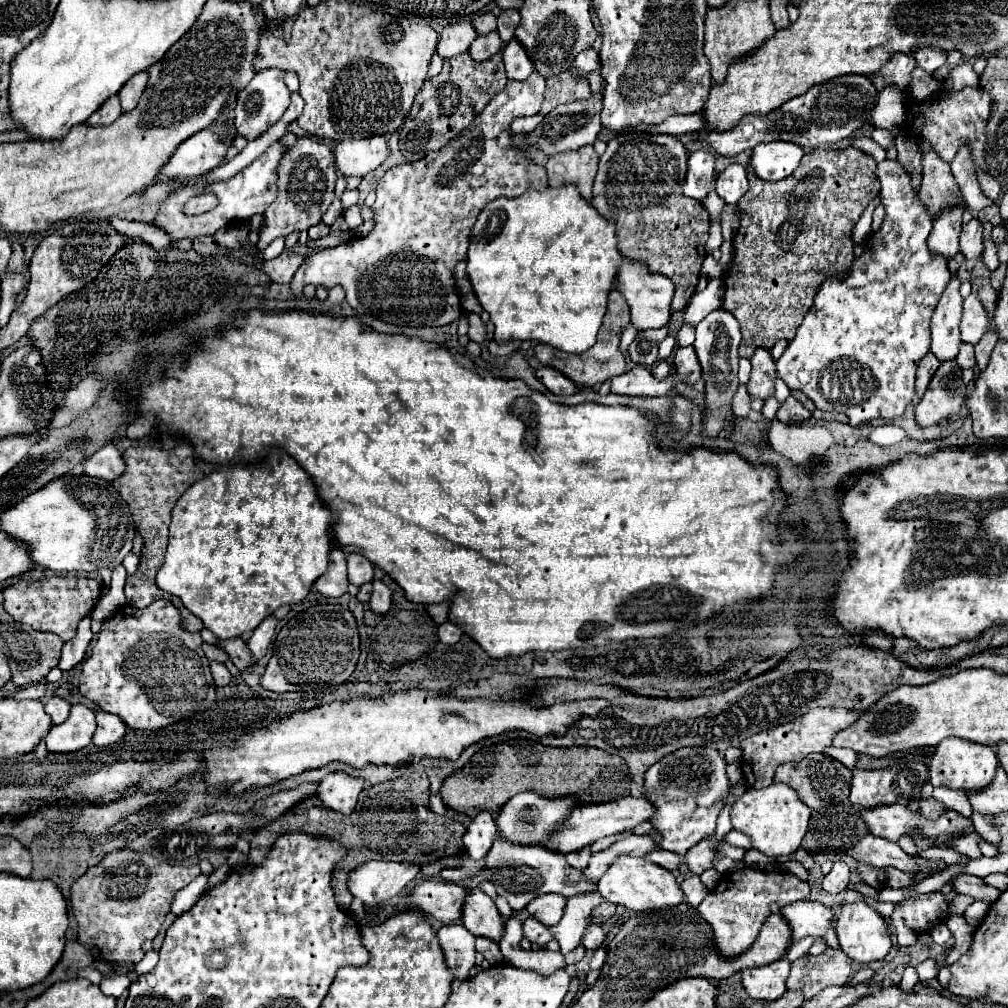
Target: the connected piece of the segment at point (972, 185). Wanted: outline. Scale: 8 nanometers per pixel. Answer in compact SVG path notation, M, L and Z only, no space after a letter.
M961 144L955 160L951 162L951 172L961 188L961 196L969 210L979 212L985 206L991 206L993 200L987 198L979 186L979 176L973 162L973 152L969 150L969 144Z

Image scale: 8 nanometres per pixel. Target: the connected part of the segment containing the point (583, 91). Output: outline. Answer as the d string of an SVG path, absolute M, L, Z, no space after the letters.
M573 70L561 72L557 76L547 78L547 90L545 90L541 114L545 116L559 104L567 104L573 100L589 98L589 96L591 96L591 88L589 88L587 78L577 78Z

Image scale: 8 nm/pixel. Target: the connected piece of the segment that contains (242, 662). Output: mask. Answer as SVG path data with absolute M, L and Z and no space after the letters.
M243 638L217 640L217 646L223 648L223 650L229 654L229 658L233 660L233 664L235 664L241 672L245 672L245 668L253 662L253 660L251 660L251 652L249 652L247 644L243 642Z

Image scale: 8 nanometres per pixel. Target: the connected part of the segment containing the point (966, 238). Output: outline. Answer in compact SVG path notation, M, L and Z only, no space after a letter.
M977 218L961 230L961 252L967 260L977 260L983 252L983 224Z

